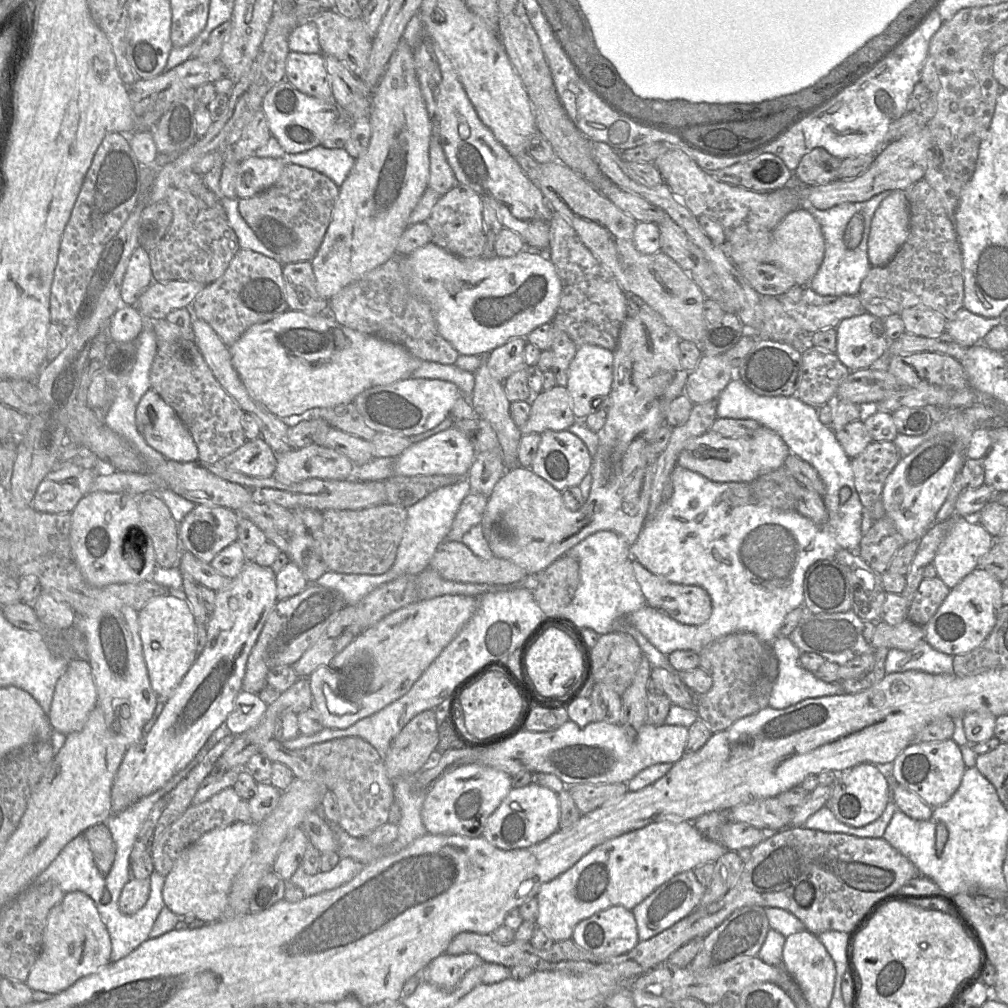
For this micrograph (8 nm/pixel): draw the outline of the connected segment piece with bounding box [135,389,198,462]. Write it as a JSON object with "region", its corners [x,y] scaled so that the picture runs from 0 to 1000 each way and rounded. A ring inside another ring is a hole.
{"region":[[[152,386],[145,388],[139,396],[134,410],[134,419],[137,429],[144,438],[164,454],[177,458],[196,455],[196,445],[187,425],[173,406]]]}

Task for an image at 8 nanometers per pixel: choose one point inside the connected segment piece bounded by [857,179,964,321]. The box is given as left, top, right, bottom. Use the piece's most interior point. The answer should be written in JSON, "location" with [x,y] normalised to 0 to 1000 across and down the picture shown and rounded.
{"location":[919,269]}

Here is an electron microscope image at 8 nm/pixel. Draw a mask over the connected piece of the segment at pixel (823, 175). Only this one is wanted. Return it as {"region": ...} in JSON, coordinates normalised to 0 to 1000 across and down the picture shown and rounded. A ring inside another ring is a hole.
{"region":[[[810,147],[797,155],[787,176],[796,185],[819,184],[832,178],[833,164],[834,158]]]}

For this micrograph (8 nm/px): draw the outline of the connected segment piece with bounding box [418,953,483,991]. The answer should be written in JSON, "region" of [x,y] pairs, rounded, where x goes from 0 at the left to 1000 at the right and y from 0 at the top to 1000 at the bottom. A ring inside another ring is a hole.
{"region":[[[441,945],[428,953],[415,968],[435,981],[445,983],[455,976],[466,961],[477,954],[479,952],[470,945]]]}

